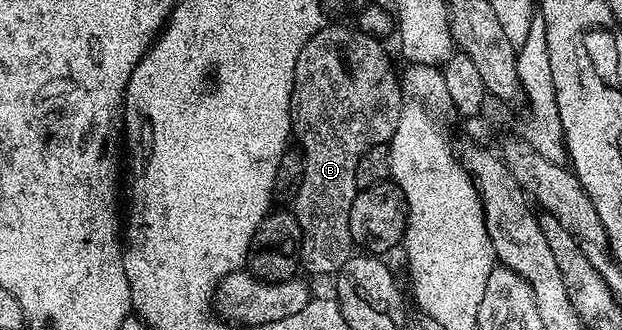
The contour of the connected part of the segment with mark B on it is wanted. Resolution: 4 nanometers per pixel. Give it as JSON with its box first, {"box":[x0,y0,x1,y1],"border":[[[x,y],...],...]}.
{"box":[290,24,406,275],"border":[[[325,24],[302,47],[294,67],[294,87],[290,95],[292,137],[304,154],[304,174],[296,186],[294,212],[302,227],[304,245],[300,249],[303,272],[335,275],[354,256],[354,242],[350,231],[350,207],[354,203],[358,186],[356,172],[358,159],[375,145],[387,145],[406,102],[402,81],[392,70],[392,61],[381,42],[359,27]]]}

